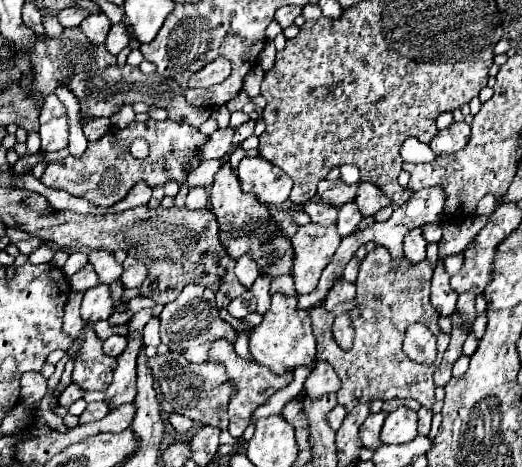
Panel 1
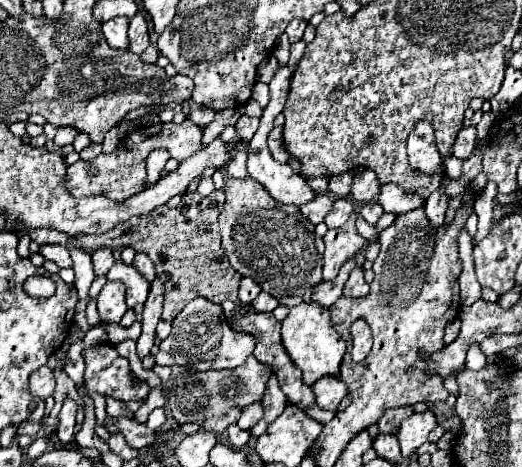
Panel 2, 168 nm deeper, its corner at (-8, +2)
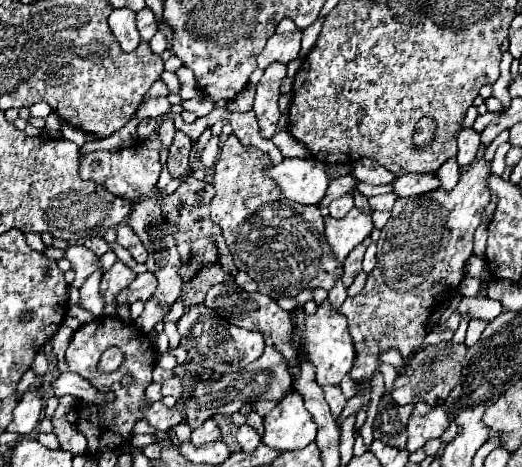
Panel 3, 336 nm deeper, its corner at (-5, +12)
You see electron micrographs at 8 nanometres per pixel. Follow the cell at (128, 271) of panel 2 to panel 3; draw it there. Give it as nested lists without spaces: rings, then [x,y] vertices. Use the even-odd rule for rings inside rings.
[[[151,272],[137,274],[135,280],[123,290],[123,294],[117,296],[117,304],[131,304],[135,300],[149,300],[155,292],[155,276]]]

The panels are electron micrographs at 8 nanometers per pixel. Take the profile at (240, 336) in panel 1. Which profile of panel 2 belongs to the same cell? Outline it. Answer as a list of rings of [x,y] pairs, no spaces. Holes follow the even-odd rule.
[[[272,378],[272,380],[268,382],[268,388],[266,388],[266,394],[264,394],[264,400],[262,400],[264,416],[250,428],[250,436],[252,436],[252,438],[260,438],[260,436],[266,432],[266,428],[274,422],[274,418],[286,408],[286,404],[288,404],[286,396],[282,394],[276,378]]]

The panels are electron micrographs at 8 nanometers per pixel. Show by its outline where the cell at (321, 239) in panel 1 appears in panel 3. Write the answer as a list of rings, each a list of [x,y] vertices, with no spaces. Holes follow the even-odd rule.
[[[353,208],[345,218],[325,218],[325,238],[333,250],[337,262],[343,262],[347,254],[359,246],[373,230],[373,220],[369,214]]]

